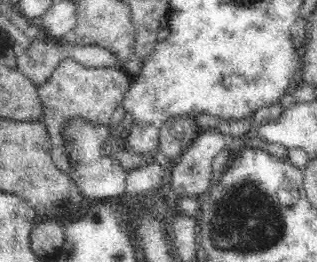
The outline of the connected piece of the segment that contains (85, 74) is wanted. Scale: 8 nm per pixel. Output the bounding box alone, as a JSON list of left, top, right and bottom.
[37,59,132,173]

